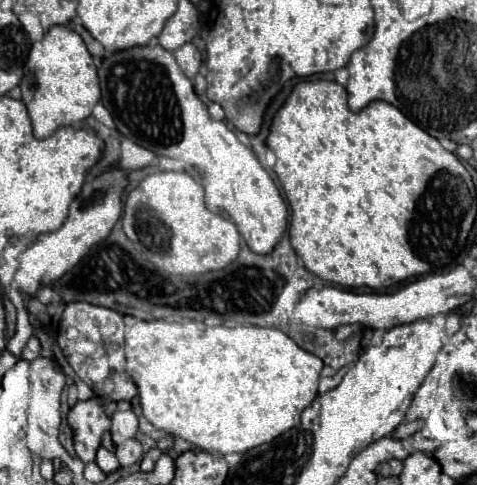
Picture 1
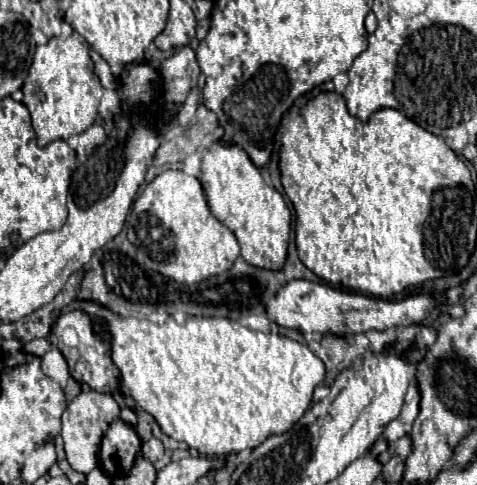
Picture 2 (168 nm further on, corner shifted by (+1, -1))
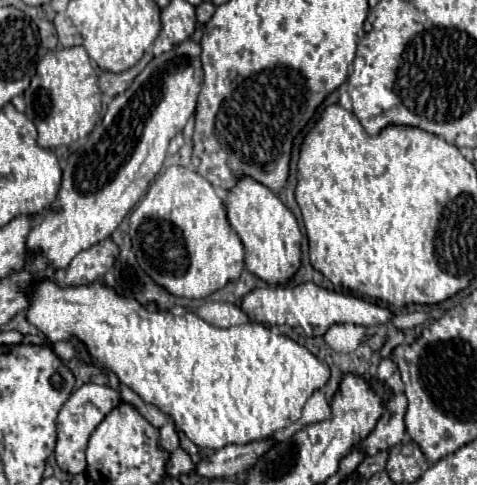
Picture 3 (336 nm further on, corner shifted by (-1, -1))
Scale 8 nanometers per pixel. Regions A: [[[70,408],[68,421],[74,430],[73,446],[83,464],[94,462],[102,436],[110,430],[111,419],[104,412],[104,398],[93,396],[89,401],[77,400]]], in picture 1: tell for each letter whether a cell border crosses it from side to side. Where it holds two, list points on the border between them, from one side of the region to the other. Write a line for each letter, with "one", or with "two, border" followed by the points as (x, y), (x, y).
A: one

